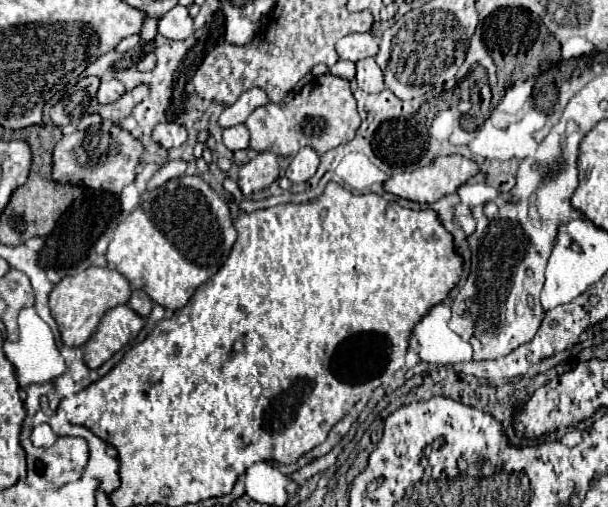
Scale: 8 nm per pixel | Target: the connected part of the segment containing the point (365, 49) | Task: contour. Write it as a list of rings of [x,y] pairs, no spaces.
[[[350,33],[336,43],[340,59],[360,61],[378,53],[378,41],[370,33]]]

